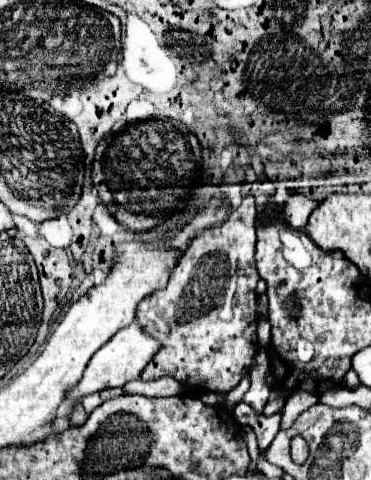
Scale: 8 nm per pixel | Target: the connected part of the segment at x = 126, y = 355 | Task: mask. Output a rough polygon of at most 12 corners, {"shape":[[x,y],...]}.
{"shape":[[137,321],[93,355],[79,399],[137,379],[159,341]]}

